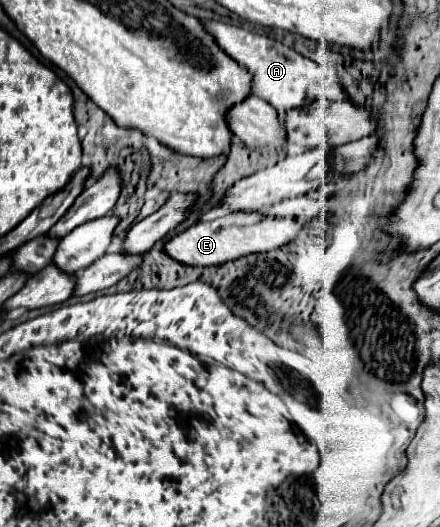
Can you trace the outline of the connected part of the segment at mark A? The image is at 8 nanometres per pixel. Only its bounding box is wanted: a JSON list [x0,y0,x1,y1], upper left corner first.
[202,20,346,112]

